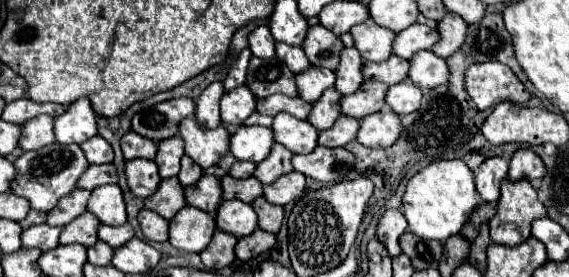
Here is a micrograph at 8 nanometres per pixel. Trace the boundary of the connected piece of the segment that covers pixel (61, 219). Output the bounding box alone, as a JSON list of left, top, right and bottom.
[47,189,89,225]

